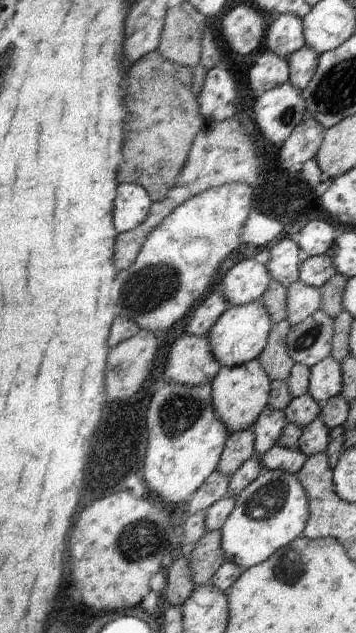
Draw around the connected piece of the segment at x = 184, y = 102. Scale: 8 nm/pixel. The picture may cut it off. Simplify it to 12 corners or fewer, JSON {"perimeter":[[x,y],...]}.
{"perimeter":[[155,50],[125,75],[137,139],[117,183],[161,201],[205,119],[193,69]]}

